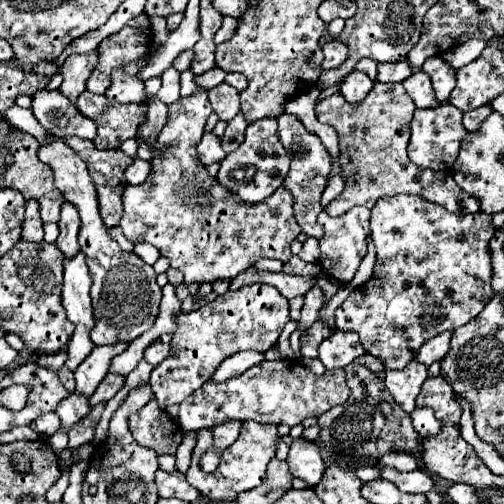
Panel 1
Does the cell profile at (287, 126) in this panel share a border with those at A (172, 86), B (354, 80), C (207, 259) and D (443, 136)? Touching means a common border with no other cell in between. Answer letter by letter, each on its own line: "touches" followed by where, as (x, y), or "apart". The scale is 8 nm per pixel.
A: apart
B: apart
C: touches (293, 206)
D: apart

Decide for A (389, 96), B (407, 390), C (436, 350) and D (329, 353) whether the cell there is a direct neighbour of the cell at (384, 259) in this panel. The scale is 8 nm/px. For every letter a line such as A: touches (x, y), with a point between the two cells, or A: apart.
A: touches (428, 201)
B: touches (401, 368)
C: touches (431, 338)
D: touches (358, 337)

